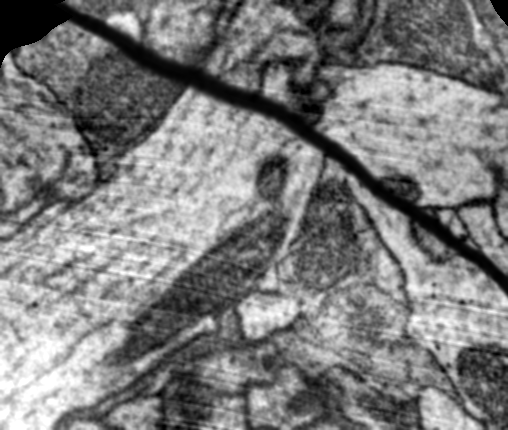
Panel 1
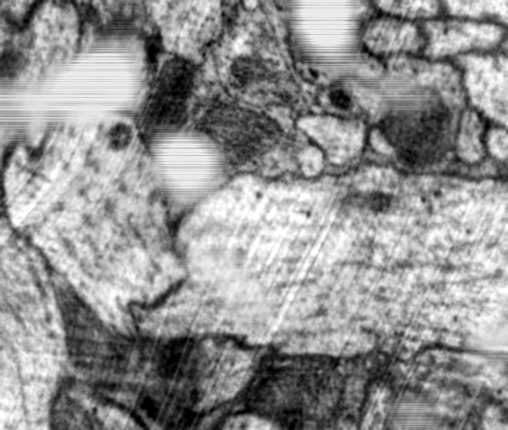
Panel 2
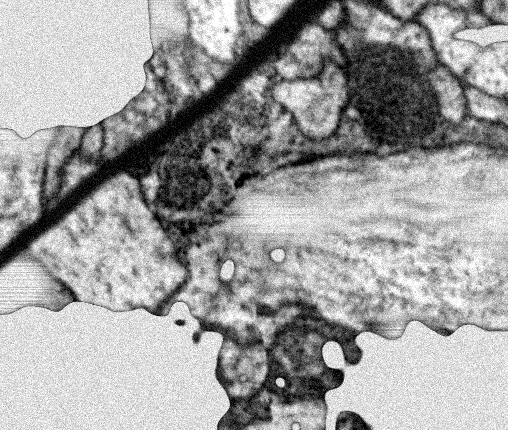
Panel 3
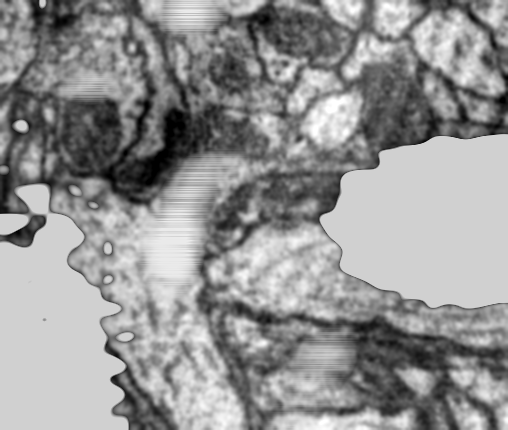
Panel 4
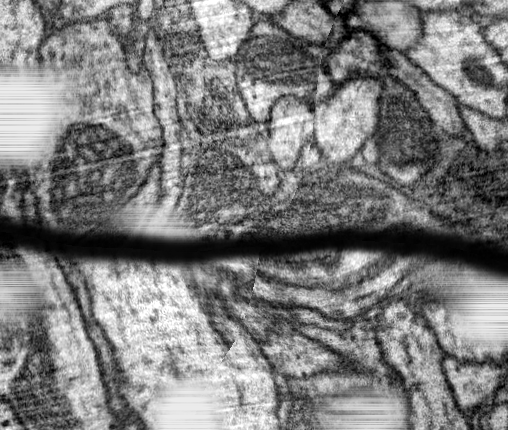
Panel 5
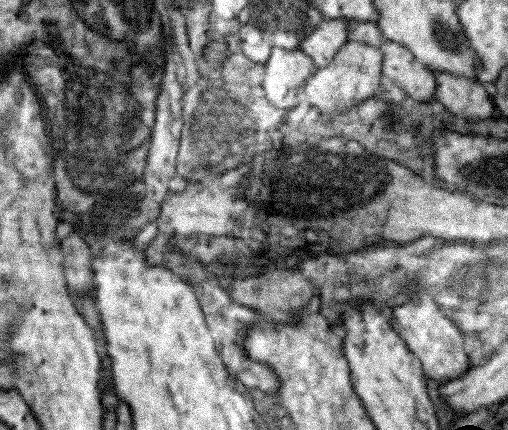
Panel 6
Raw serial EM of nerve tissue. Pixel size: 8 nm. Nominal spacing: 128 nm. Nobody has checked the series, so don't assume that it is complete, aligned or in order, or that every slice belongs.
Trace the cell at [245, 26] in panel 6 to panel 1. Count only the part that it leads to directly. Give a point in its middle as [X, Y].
[287, 401]

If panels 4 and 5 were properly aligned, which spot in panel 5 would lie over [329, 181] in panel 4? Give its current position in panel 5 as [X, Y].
[337, 205]

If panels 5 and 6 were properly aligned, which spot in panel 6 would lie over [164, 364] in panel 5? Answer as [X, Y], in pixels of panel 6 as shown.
[168, 393]

